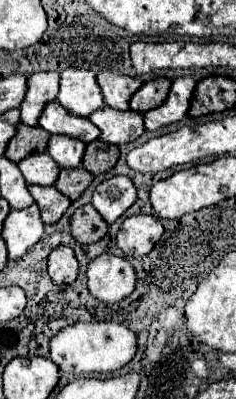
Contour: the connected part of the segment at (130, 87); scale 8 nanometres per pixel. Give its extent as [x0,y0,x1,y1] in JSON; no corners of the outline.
[97,72,141,110]

